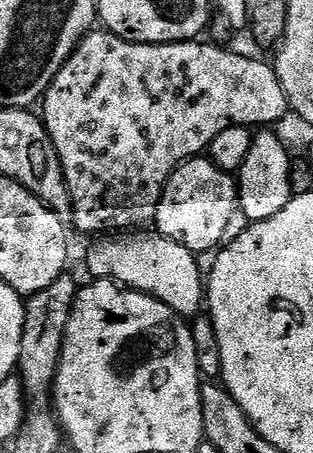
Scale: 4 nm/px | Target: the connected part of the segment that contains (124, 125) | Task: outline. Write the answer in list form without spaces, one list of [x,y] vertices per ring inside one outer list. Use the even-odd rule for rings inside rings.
[[[93,29],[88,32],[88,36],[81,41],[76,47],[76,51],[72,56],[66,61],[66,65],[62,65],[62,69],[54,77],[54,81],[50,86],[48,86],[47,91],[44,93],[44,98],[42,100],[42,122],[44,128],[48,131],[48,136],[50,141],[54,145],[54,149],[58,153],[58,161],[62,165],[62,173],[66,177],[66,185],[68,186],[68,192],[70,193],[70,201],[72,202],[72,213],[70,216],[71,222],[76,222],[76,227],[84,235],[92,235],[91,237],[100,237],[105,233],[123,233],[125,231],[130,231],[133,229],[144,229],[149,226],[155,220],[156,210],[160,204],[160,198],[164,192],[164,187],[170,181],[170,177],[176,172],[178,167],[181,167],[183,163],[187,163],[190,159],[195,159],[197,157],[203,156],[205,152],[211,148],[214,137],[218,137],[218,133],[226,133],[226,129],[231,127],[246,127],[249,129],[268,129],[273,125],[272,123],[280,123],[283,121],[287,115],[290,115],[290,108],[288,105],[288,98],[286,97],[286,89],[282,89],[282,81],[278,77],[275,66],[271,62],[263,63],[260,59],[251,59],[248,55],[235,55],[232,51],[223,51],[220,47],[215,47],[212,43],[204,43],[205,41],[189,41],[187,43],[131,43],[126,41],[122,37],[112,34],[110,31],[105,31],[103,29]]]

